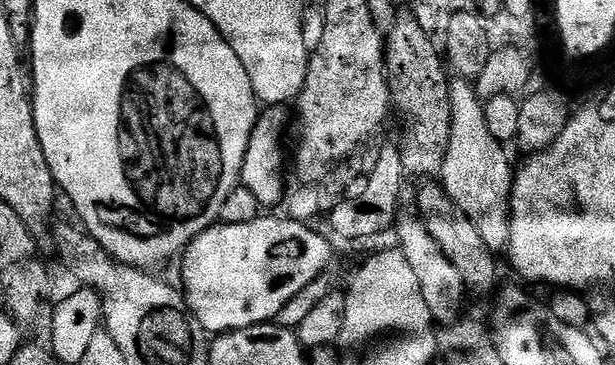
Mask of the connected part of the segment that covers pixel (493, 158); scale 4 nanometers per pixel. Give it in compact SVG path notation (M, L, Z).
M455 79L450 85L450 141L440 183L458 206L468 214L472 226L484 238L495 254L505 253L510 247L510 191L514 188L515 173L510 172L510 160L506 157L503 141L492 138L488 130L486 109L475 85Z

